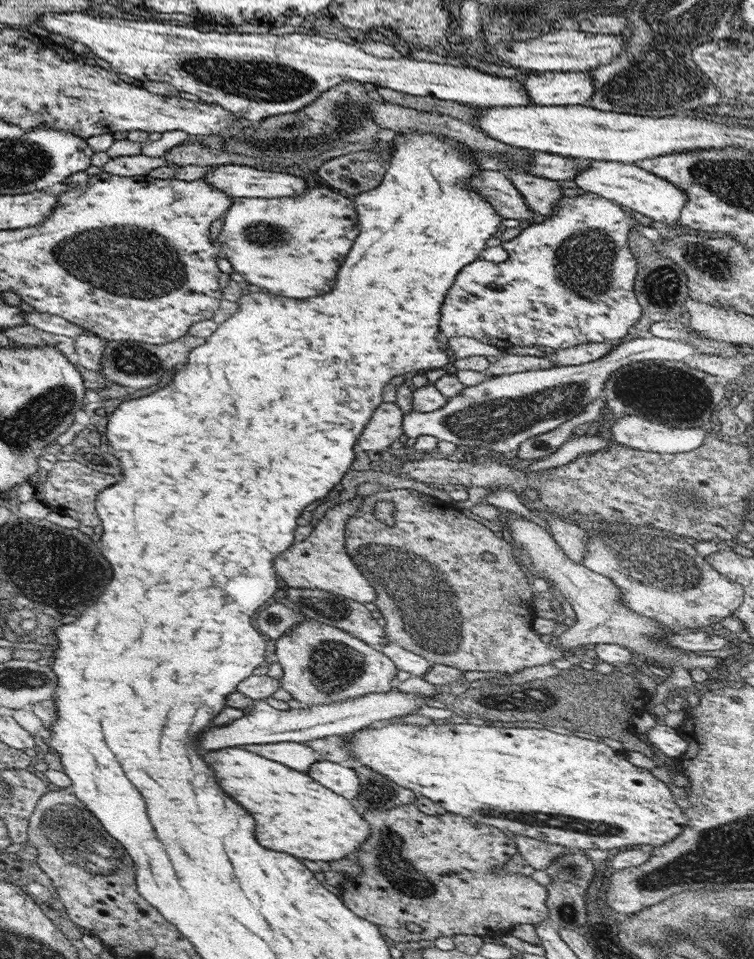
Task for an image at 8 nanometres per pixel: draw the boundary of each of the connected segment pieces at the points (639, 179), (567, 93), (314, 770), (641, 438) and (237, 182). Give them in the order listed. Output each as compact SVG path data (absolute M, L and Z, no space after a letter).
M589 159L588 165L572 180L577 188L601 196L615 205L625 206L653 221L664 223L667 228L677 228L679 211L685 205L686 194L672 182L631 164Z
M553 71L534 73L522 82L533 105L587 105L594 84L587 71Z
M328 760L315 761L309 765L305 773L321 786L329 788L331 792L343 798L356 798L355 794L360 790L359 779L354 769L345 768Z
M625 414L610 429L613 441L624 447L657 454L684 453L701 446L706 428L669 428Z
M225 164L210 167L210 170L202 176L202 181L213 185L215 190L231 197L258 197L280 198L301 195L309 188L308 182L297 173L281 173L280 171L262 170L259 167L247 167L243 165Z

